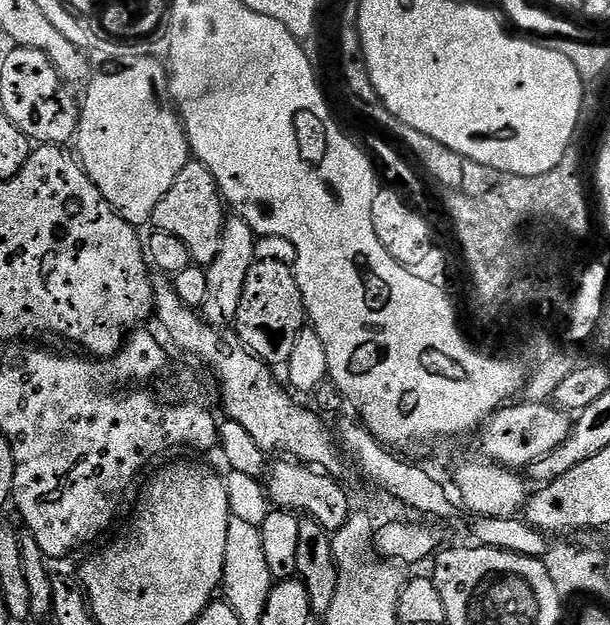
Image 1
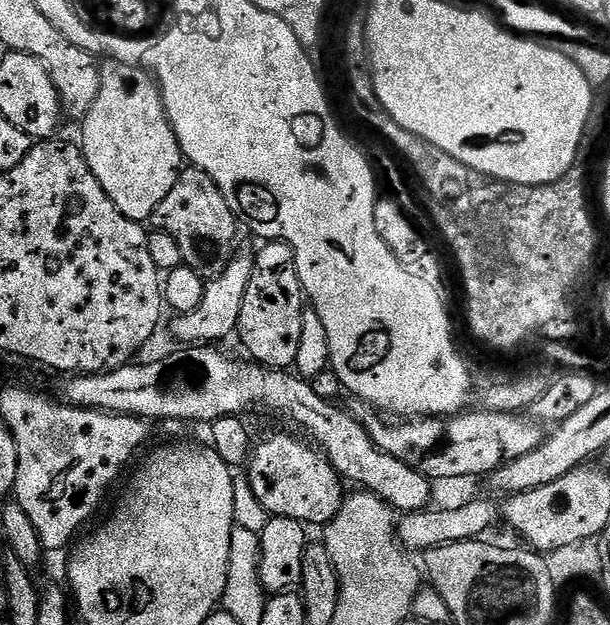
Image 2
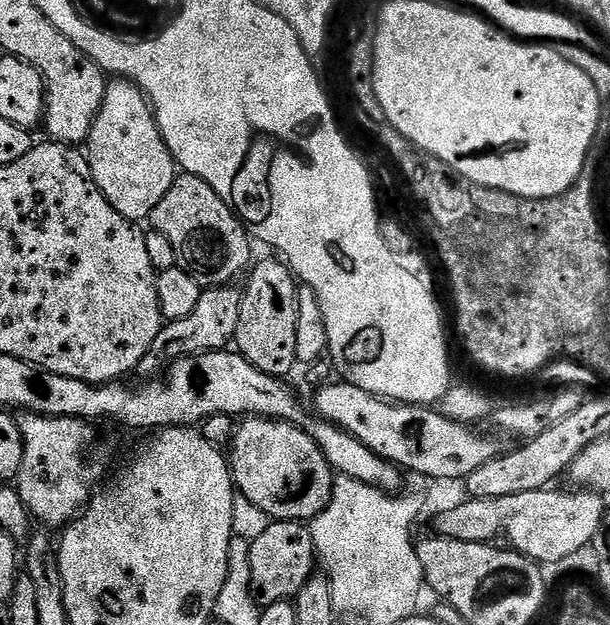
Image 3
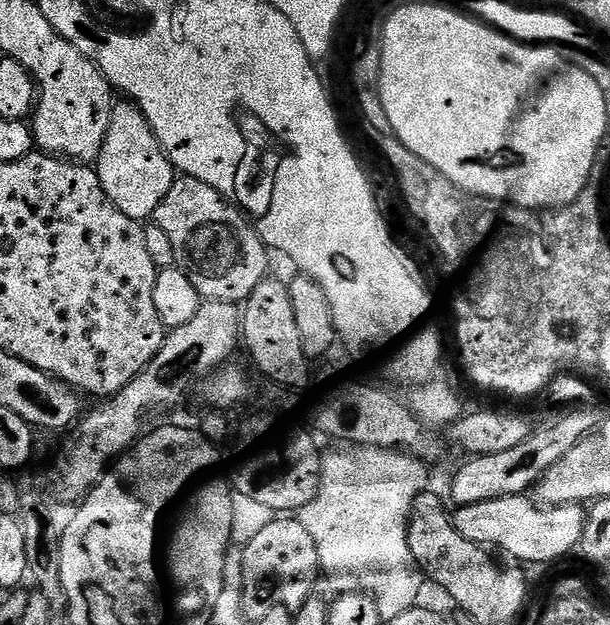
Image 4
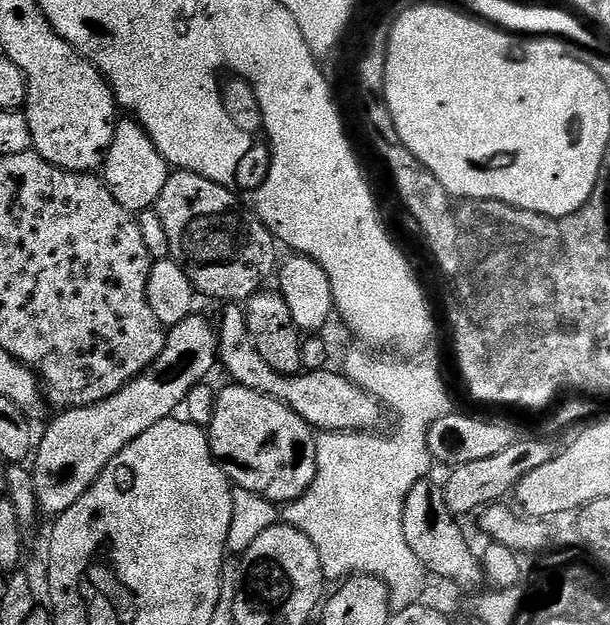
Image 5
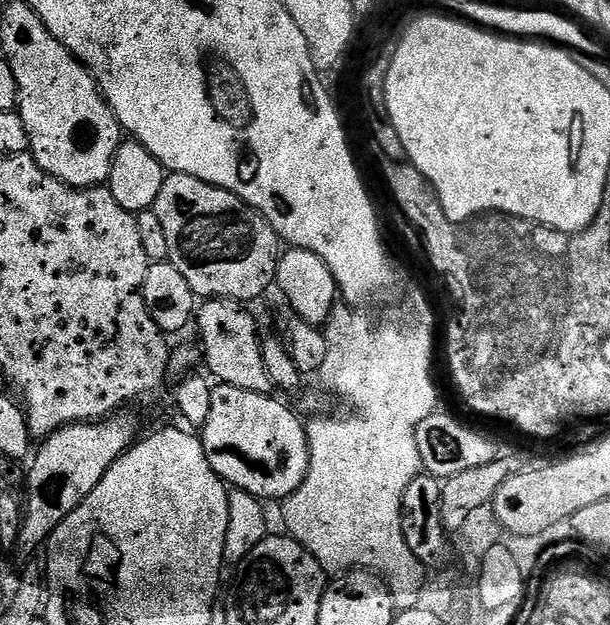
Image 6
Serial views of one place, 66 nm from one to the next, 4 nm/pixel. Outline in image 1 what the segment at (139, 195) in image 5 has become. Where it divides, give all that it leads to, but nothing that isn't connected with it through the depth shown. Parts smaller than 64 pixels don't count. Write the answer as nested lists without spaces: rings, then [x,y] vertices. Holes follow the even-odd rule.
[[[144,54],[141,60],[136,60],[133,64],[128,64],[125,68],[120,68],[117,72],[104,72],[101,76],[93,75],[87,81],[88,97],[82,100],[80,104],[80,124],[76,128],[74,137],[74,148],[78,153],[80,165],[86,170],[86,174],[94,182],[94,186],[98,186],[98,190],[102,194],[102,198],[106,198],[106,202],[110,202],[110,206],[118,215],[126,222],[137,226],[146,225],[151,221],[154,214],[154,206],[158,206],[158,202],[162,202],[162,198],[166,198],[166,190],[170,190],[170,186],[174,186],[174,181],[178,178],[178,174],[182,174],[182,166],[190,163],[190,149],[188,146],[188,136],[184,132],[184,122],[180,119],[180,113],[174,103],[174,97],[170,91],[170,73],[163,63],[160,64],[156,60],[151,60],[151,55]]]

